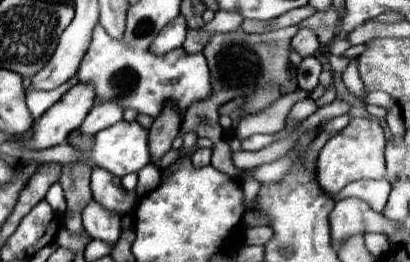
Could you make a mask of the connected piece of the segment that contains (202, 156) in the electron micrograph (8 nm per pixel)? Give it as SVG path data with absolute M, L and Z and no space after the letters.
M198 148L194 154L192 154L192 164L196 166L196 168L200 168L200 166L208 166L210 164L210 156L212 156L212 148Z

